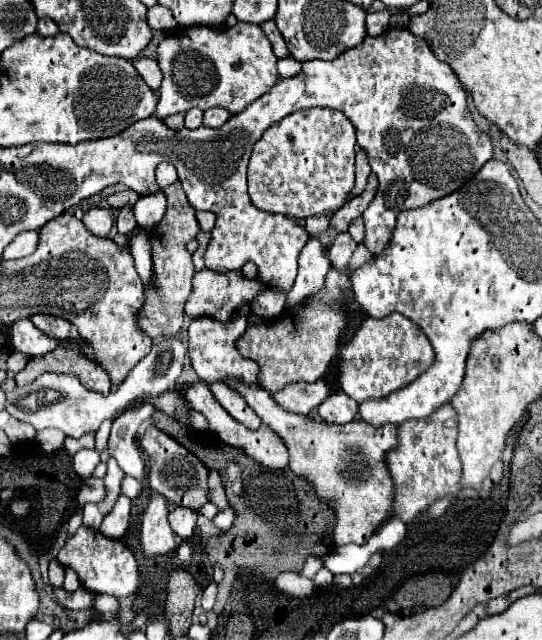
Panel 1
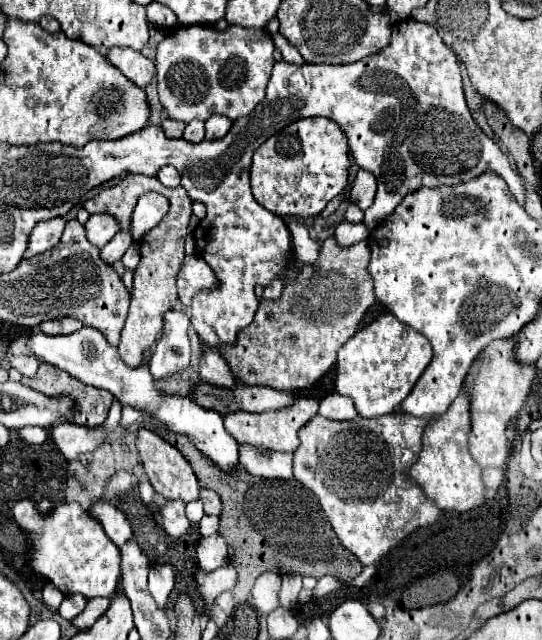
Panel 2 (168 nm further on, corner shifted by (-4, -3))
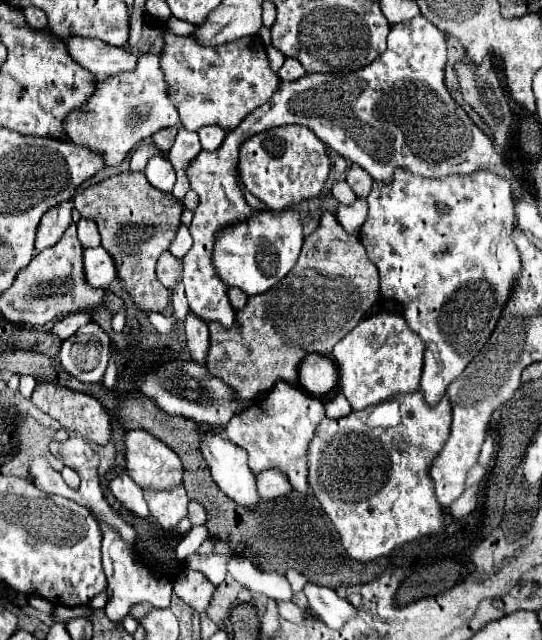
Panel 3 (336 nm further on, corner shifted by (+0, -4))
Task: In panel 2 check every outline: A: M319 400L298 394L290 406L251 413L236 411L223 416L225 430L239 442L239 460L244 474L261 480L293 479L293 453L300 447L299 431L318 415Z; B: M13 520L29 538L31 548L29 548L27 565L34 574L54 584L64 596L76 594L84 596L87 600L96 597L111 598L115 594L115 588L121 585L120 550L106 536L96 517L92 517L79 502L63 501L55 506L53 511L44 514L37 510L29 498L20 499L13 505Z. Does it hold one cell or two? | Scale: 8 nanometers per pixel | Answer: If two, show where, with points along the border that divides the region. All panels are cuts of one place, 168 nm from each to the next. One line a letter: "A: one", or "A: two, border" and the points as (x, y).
A: two, border (239, 444), (266, 449), (292, 453)
B: one

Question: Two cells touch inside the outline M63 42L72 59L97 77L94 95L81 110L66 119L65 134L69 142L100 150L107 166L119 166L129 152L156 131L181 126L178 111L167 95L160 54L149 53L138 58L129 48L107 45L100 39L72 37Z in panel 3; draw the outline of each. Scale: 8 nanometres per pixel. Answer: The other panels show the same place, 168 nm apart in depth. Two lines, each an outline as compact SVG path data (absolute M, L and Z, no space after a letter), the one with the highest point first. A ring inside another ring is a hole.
M72 37L63 42L72 59L101 81L122 72L135 71L139 59L129 48L107 45L100 39Z
M149 53L138 59L135 71L122 72L104 81L97 80L96 91L88 103L85 103L81 110L68 115L65 122L67 140L75 145L90 146L91 149L100 150L105 155L107 166L119 166L129 152L132 152L140 142L156 134L156 131L168 127L179 128L181 126L179 114L168 98L168 85L159 60L160 54Z

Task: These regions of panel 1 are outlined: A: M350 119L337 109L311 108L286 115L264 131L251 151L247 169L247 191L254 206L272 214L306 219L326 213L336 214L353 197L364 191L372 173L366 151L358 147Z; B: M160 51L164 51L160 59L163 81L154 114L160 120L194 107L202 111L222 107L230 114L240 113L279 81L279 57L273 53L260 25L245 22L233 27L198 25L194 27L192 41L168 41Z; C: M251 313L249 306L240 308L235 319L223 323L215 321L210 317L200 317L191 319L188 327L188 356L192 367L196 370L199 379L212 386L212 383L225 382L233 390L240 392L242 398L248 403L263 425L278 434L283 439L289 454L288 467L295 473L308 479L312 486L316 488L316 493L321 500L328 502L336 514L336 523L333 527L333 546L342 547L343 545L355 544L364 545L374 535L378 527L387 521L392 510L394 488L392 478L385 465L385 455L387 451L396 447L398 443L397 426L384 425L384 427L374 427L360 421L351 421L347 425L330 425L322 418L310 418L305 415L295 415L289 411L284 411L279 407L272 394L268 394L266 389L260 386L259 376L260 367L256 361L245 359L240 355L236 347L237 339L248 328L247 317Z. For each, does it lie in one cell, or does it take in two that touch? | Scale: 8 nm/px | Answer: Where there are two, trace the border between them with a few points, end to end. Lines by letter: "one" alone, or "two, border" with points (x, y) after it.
A: two, border (355, 149), (355, 179), (354, 187), (351, 191), (354, 196)
B: one
C: two, border (224, 381), (228, 378), (233, 378), (246, 385), (259, 386)

